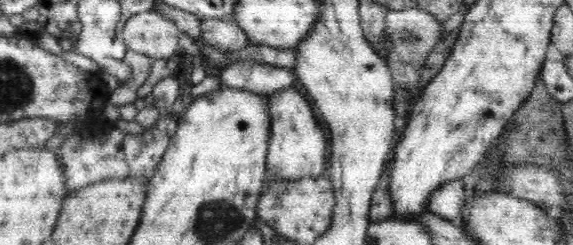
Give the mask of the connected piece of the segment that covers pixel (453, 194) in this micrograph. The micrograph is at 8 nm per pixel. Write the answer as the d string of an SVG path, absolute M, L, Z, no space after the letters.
M457 177L440 185L430 194L426 209L447 221L459 223L468 194L469 190L464 186L463 177Z

